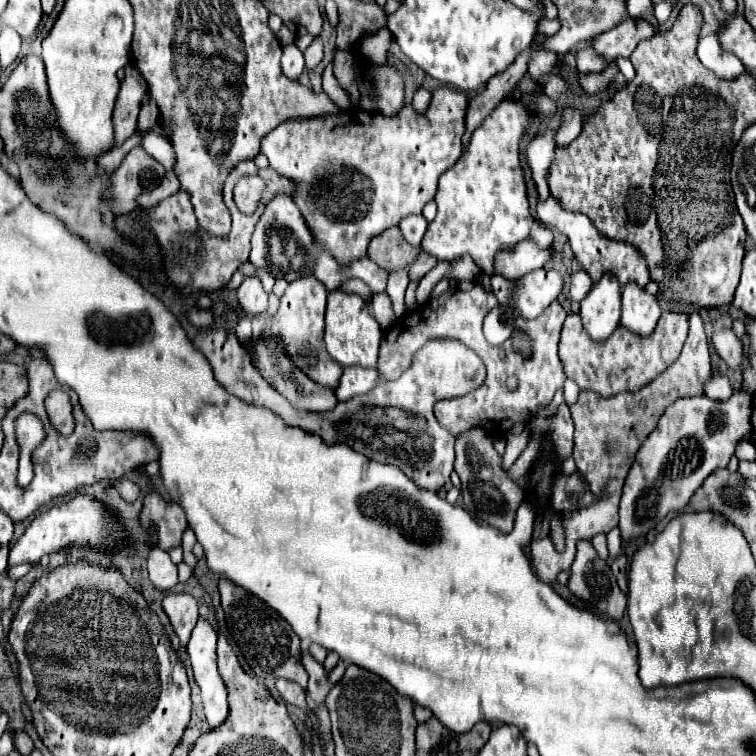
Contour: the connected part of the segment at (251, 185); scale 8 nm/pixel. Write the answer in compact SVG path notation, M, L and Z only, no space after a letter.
M256 175L252 177L242 177L236 187L234 187L234 203L238 205L238 209L246 215L252 215L258 205L262 203L262 197L264 197L264 181Z

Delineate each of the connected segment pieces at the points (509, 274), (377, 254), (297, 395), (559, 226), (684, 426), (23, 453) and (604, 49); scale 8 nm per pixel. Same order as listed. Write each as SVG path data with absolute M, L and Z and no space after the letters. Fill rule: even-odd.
M524 239L516 249L496 255L496 271L506 279L520 279L534 269L542 269L552 259L550 249L540 249L532 239Z
M390 227L378 237L374 237L366 251L366 255L386 271L408 267L416 259L418 253L420 249L406 243L398 227Z
M254 341L254 359L256 359L256 367L260 371L260 375L278 391L282 393L282 397L286 397L290 401L290 405L294 405L296 409L302 411L314 411L314 413L326 413L332 411L338 403L336 395L332 389L326 389L314 381L310 381L298 367L292 365L292 361L274 347L274 343L266 343L266 341Z
M548 197L546 201L538 201L536 211L538 211L538 221L542 221L544 225L548 225L568 237L570 247L576 255L576 261L586 269L586 273L592 277L592 281L598 281L608 271L614 271L621 286L625 286L626 283L638 283L640 287L646 287L652 281L646 259L642 257L642 253L636 253L636 249L632 249L630 243L614 241L614 239L600 235L598 229L594 229L594 223L586 215L566 211L560 205L560 201L554 197Z
M744 387L734 389L726 401L712 401L706 395L682 397L674 401L658 421L658 427L642 443L636 461L626 477L620 501L620 535L632 539L654 529L656 519L668 511L682 509L702 481L734 455L736 441L752 431L752 393ZM658 479L662 479L660 485Z
M22 413L15 422L16 440L20 448L17 481L22 487L28 486L34 477L32 452L41 444L45 431L41 420L32 413Z
M628 19L614 29L594 37L592 47L602 53L608 61L614 61L616 57L630 57L636 45L644 39L650 39L654 35L654 27L642 19Z

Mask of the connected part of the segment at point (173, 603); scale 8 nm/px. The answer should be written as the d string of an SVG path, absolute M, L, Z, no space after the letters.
M170 593L168 597L164 597L162 607L164 607L180 643L186 645L190 635L192 635L192 629L198 621L198 603L196 603L196 599L188 593Z

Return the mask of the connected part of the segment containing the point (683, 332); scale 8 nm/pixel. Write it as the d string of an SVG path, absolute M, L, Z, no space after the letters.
M664 311L654 333L640 337L626 327L618 327L606 341L592 341L580 323L580 315L566 317L560 337L560 361L568 379L576 381L582 391L594 391L602 397L612 397L622 391L638 391L654 381L668 365L678 359L678 353L688 335L688 315Z

